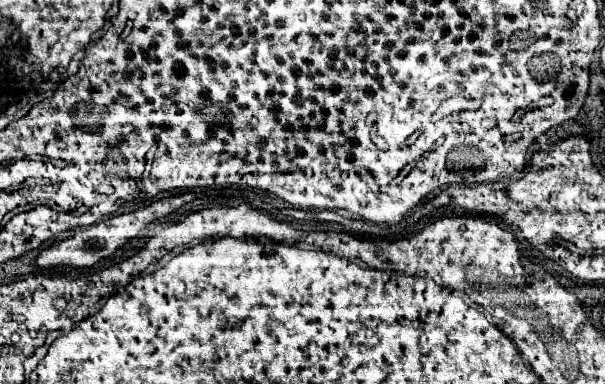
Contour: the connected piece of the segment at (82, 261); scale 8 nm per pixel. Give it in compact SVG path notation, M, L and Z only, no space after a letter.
M176 199L158 201L158 203L150 205L150 207L140 209L140 211L126 213L126 215L118 215L118 217L112 217L112 219L108 219L108 221L100 221L100 223L96 223L96 225L90 225L88 229L80 229L80 231L76 231L74 237L64 239L64 241L56 243L54 247L42 251L42 253L36 257L36 263L38 263L40 267L56 267L56 265L90 267L90 265L96 265L98 261L110 257L114 251L118 251L120 247L124 247L124 243L128 243L130 239L140 237L140 231L142 231L148 223L152 223L152 221L156 221L156 219L160 219L160 217L172 213L178 205L180 205L180 203L178 203Z

